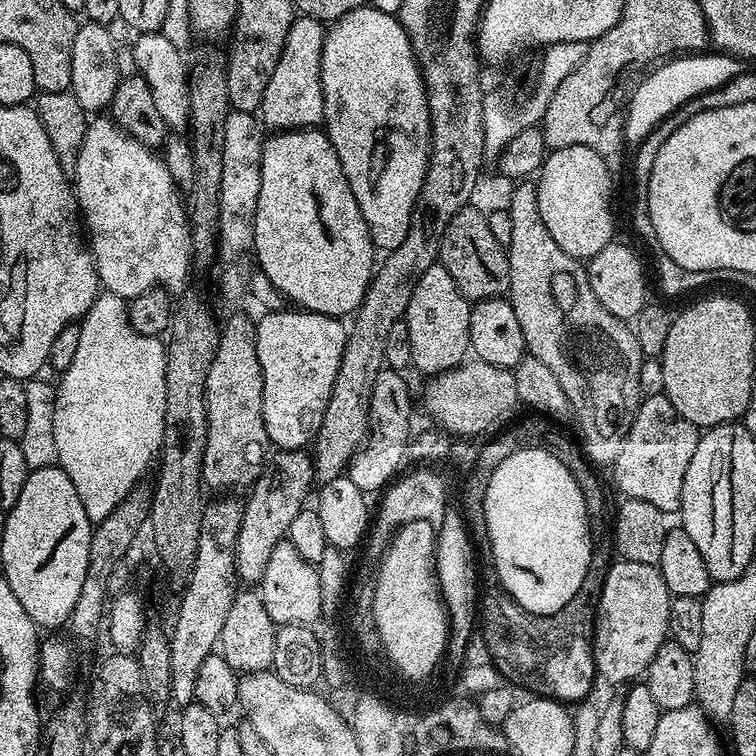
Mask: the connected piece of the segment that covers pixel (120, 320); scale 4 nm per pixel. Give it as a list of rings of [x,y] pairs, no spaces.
[[[104,290],[96,297],[84,319],[78,324],[80,336],[78,351],[74,354],[74,362],[59,373],[58,383],[55,385],[56,405],[54,406],[54,441],[57,446],[56,464],[67,474],[70,482],[74,482],[74,490],[78,490],[78,498],[82,498],[82,506],[86,506],[86,514],[91,518],[93,525],[102,523],[113,512],[118,504],[132,492],[133,488],[141,483],[140,480],[148,472],[148,467],[153,467],[154,461],[160,454],[160,443],[164,437],[164,415],[166,414],[166,362],[168,349],[165,341],[159,336],[140,334],[130,324],[128,317],[128,304],[125,297],[115,296],[112,292]]]

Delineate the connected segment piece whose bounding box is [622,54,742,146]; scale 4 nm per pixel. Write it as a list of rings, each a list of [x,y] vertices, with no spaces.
[[[684,54],[681,55],[679,58],[672,58],[669,59],[667,62],[661,63],[659,66],[661,68],[656,68],[653,70],[652,73],[649,74],[648,77],[645,78],[644,81],[641,82],[640,85],[637,86],[636,89],[633,90],[632,92],[632,97],[629,98],[628,100],[628,113],[623,113],[622,119],[624,122],[624,144],[630,146],[638,146],[640,145],[644,139],[647,138],[651,134],[651,132],[665,120],[666,117],[668,117],[675,108],[678,106],[682,106],[686,101],[688,101],[690,98],[694,98],[698,94],[702,94],[703,92],[709,92],[710,90],[714,90],[718,86],[722,86],[726,82],[730,82],[735,76],[739,76],[741,71],[742,71],[742,65],[741,61],[739,59],[733,58],[731,55],[728,54],[716,54],[720,56],[700,56],[704,54]]]

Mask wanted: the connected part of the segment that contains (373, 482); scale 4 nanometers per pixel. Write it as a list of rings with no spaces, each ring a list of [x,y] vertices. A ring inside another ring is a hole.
[[[385,367],[374,382],[374,394],[370,398],[368,438],[348,463],[346,474],[358,490],[365,494],[379,493],[392,483],[392,476],[401,471],[400,464],[410,442],[412,432],[412,396],[408,384],[399,371]]]

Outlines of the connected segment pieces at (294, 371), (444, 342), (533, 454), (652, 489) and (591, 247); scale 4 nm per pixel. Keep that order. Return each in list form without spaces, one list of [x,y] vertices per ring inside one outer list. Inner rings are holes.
[[[303,310],[284,311],[265,311],[264,317],[255,321],[258,362],[262,366],[262,410],[266,434],[277,449],[304,450],[315,441],[316,431],[322,426],[322,414],[326,402],[330,402],[330,390],[334,390],[334,378],[338,378],[342,350],[348,341],[348,328],[340,325],[343,323],[334,316]]]
[[[439,262],[422,274],[407,306],[405,323],[408,328],[411,365],[433,376],[463,363],[470,350],[469,314],[471,303],[461,296],[454,278]]]
[[[531,447],[518,450],[513,460],[505,462],[503,467],[496,471],[496,476],[491,478],[491,485],[488,488],[488,518],[485,525],[486,540],[496,540],[495,546],[490,548],[490,555],[496,563],[496,576],[500,579],[501,586],[504,587],[503,591],[512,597],[515,604],[522,606],[527,612],[533,612],[536,616],[549,616],[562,610],[562,606],[566,606],[566,602],[570,602],[570,598],[578,594],[578,586],[582,586],[582,578],[586,578],[586,570],[590,566],[592,532],[588,529],[588,511],[582,490],[573,478],[572,471],[566,465],[559,463],[557,456],[541,448]]]
[[[666,395],[644,396],[640,401],[640,409],[636,411],[634,422],[622,442],[622,450],[618,450],[618,458],[612,461],[610,471],[620,487],[620,496],[630,500],[650,502],[650,506],[658,506],[665,514],[676,514],[680,510],[682,499],[682,482],[686,482],[686,470],[690,470],[690,458],[694,458],[694,450],[698,450],[701,433],[696,425],[686,422]]]
[[[586,146],[554,148],[538,173],[538,214],[550,230],[550,238],[576,260],[587,262],[598,250],[613,243],[612,176],[603,155]]]

